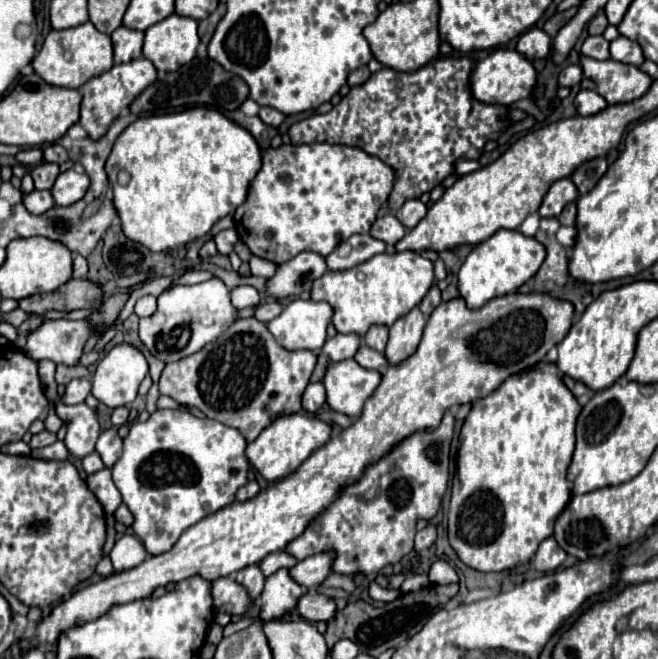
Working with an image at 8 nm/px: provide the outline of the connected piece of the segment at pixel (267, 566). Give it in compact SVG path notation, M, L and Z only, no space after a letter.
M273 552L273 554L269 554L269 558L265 558L265 560L261 560L259 562L259 566L261 566L261 570L263 570L263 574L265 576L269 576L269 574L273 574L273 570L279 570L281 566L295 566L299 560L295 558L295 556L291 556L289 552Z

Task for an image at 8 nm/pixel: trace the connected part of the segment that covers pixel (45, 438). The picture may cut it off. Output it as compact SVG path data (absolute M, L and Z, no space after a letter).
M43 430L43 432L39 432L39 434L32 436L29 446L31 448L43 448L45 446L49 446L49 444L53 444L55 440L57 440L57 436L55 436L53 432L49 432L49 430Z

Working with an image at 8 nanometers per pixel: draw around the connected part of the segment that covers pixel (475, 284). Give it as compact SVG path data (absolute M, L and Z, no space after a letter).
M497 230L491 238L477 244L469 256L465 258L463 266L457 272L457 288L461 298L467 302L471 310L481 308L485 302L515 292L519 286L523 286L533 274L537 272L537 266L545 260L545 248L529 236L523 236L517 230Z

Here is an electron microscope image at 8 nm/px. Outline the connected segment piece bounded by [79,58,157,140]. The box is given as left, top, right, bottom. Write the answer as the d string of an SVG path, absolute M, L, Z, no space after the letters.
M137 58L127 64L115 64L109 72L85 82L79 88L79 92L83 94L79 124L85 128L87 136L91 140L99 140L109 130L111 122L119 116L119 110L129 106L151 82L155 82L155 78L157 78L155 66L147 58Z

